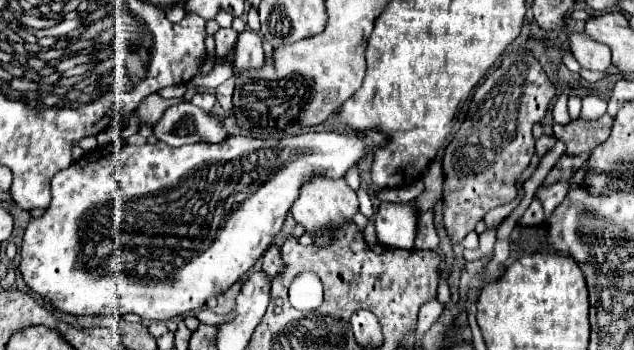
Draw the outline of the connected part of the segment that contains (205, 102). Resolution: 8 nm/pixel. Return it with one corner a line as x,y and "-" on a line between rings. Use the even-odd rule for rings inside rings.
199,92
199,94
195,94
193,98
191,98
191,104
195,104
195,106
199,106
201,110
205,110
205,112
211,112
211,108
215,106
215,94
211,94
211,92

